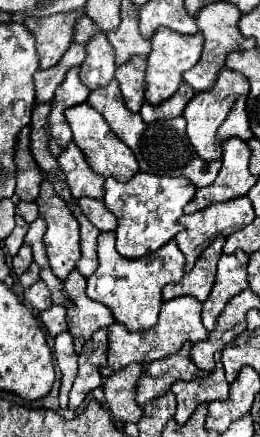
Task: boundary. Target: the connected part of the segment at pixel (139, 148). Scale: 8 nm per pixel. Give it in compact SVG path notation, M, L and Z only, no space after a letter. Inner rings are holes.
M116 79L110 81L106 87L94 89L94 91L90 93L90 97L88 97L88 103L108 121L110 129L112 129L124 143L128 143L128 147L134 151L134 155L136 155L136 159L138 159L138 163L140 163L140 171L144 171L144 173L156 173L156 175L168 175L168 177L188 177L198 189L200 189L200 187L208 187L208 185L214 183L214 179L216 179L216 175L218 175L222 163L220 163L220 161L216 161L216 163L204 163L204 161L196 155L196 151L194 151L194 147L192 147L192 143L190 143L188 135L186 135L186 119L184 119L184 117L174 117L174 119L164 119L164 121L146 123L146 121L140 117L140 113L132 113L130 109L126 109Z

